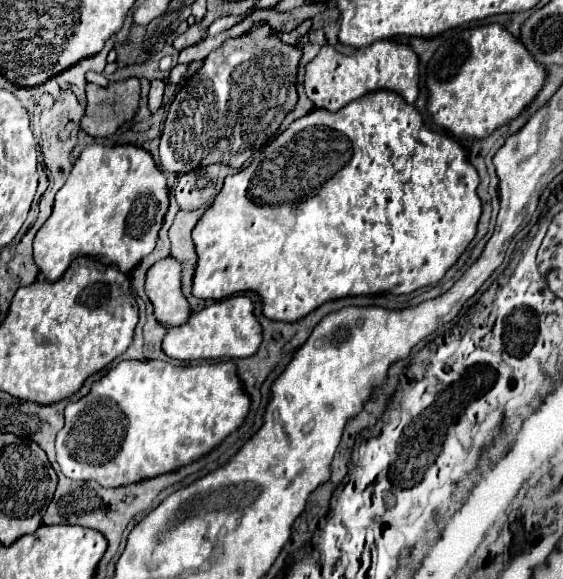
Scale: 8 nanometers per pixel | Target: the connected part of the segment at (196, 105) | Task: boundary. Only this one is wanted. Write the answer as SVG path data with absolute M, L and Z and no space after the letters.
M269 23L253 25L247 33L227 39L221 47L211 51L197 73L185 79L177 91L159 143L159 161L165 173L187 173L213 163L241 169L253 153L257 153L277 133L279 125L297 105L297 71L303 49L281 41L279 33Z

